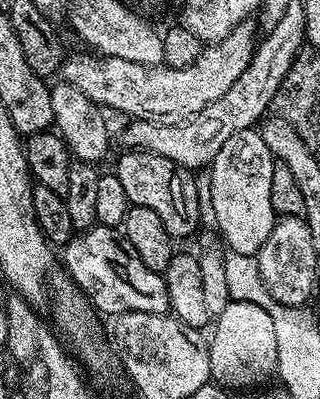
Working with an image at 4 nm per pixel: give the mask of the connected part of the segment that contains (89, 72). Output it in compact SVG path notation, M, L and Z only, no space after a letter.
M247 21L236 25L226 37L218 43L203 46L200 57L192 65L188 65L183 71L176 71L173 67L159 65L136 65L136 61L120 61L120 57L95 57L93 54L74 55L65 60L60 72L61 78L68 85L72 85L84 97L92 100L97 107L119 111L127 115L127 120L143 119L149 123L160 125L176 125L212 105L248 69L248 65L254 60L253 22Z

